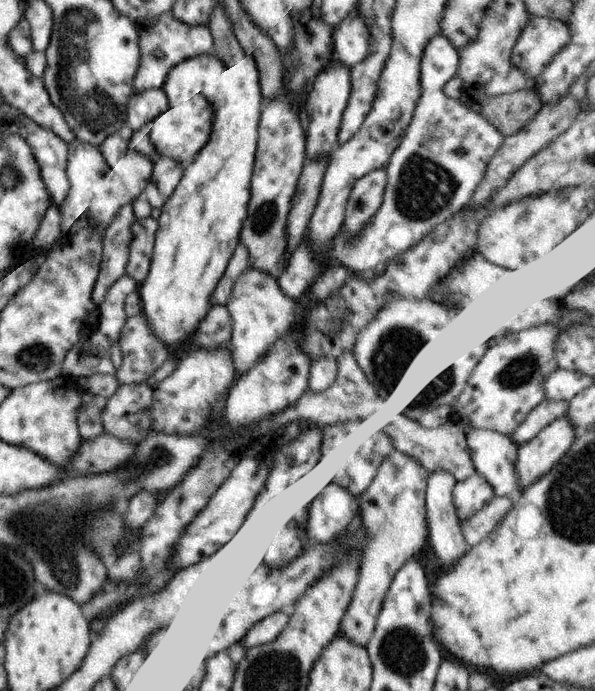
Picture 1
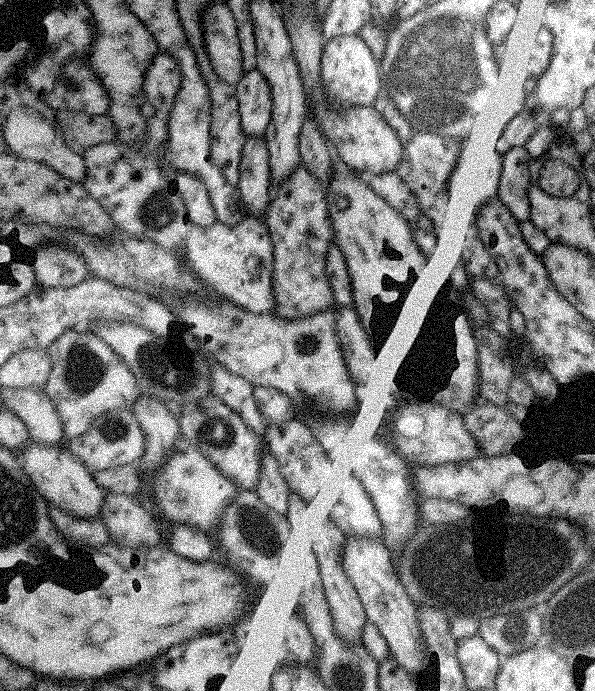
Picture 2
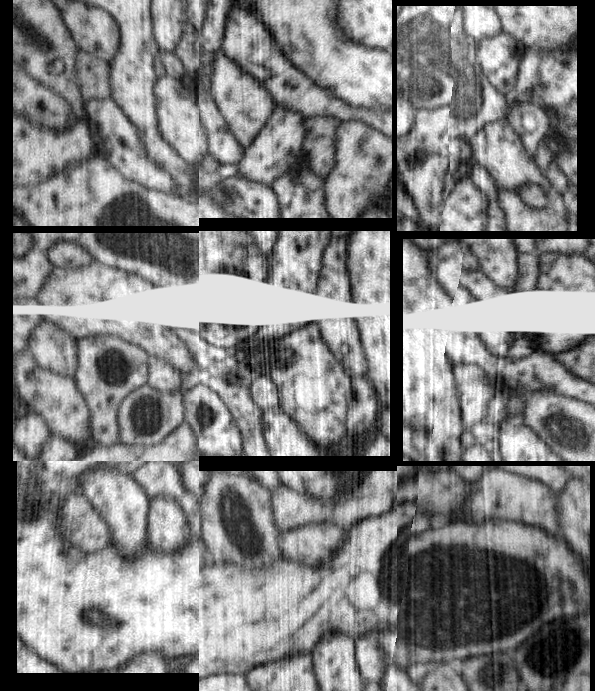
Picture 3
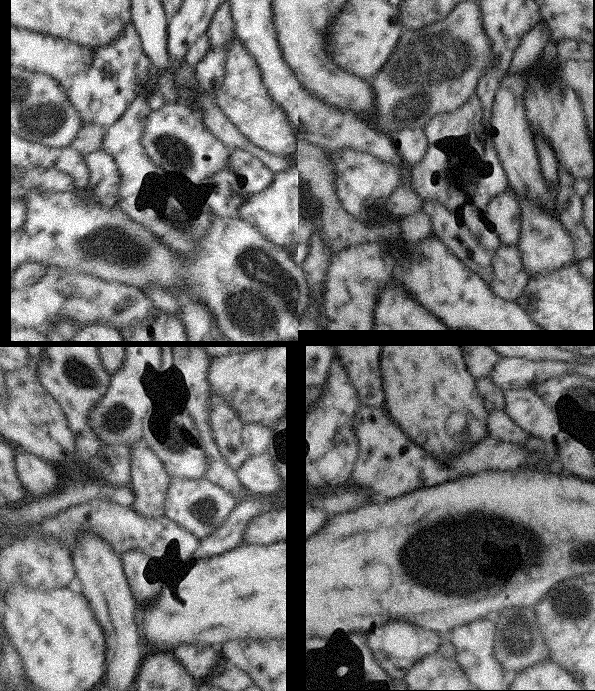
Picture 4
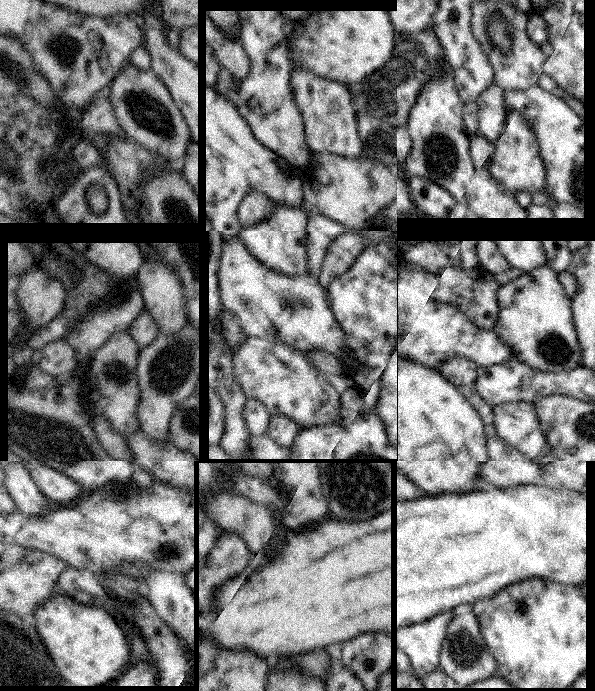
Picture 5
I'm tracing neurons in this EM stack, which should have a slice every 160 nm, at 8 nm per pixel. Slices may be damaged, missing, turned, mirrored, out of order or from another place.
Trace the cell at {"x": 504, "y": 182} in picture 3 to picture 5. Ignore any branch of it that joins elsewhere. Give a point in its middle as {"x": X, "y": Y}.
{"x": 491, "y": 104}

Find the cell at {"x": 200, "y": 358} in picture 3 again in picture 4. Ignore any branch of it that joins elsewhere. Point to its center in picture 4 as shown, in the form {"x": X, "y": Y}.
{"x": 226, "y": 428}

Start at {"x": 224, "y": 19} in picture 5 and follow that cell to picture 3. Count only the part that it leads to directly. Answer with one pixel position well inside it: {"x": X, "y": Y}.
{"x": 245, "y": 108}

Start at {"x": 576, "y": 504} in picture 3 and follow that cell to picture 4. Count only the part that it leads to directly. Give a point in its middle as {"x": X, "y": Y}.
{"x": 577, "y": 459}

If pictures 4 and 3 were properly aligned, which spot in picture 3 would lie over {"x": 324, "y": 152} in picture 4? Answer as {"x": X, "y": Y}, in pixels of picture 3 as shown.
{"x": 313, "y": 127}

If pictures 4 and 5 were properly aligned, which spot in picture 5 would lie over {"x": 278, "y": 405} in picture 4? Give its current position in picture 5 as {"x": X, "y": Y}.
{"x": 305, "y": 387}

